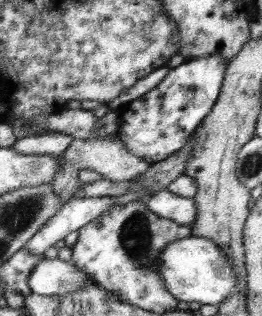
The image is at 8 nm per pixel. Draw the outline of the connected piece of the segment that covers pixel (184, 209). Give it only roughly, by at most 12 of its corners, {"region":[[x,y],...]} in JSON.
{"region":[[166,188],[144,200],[157,216],[183,226],[197,222],[198,205]]}

